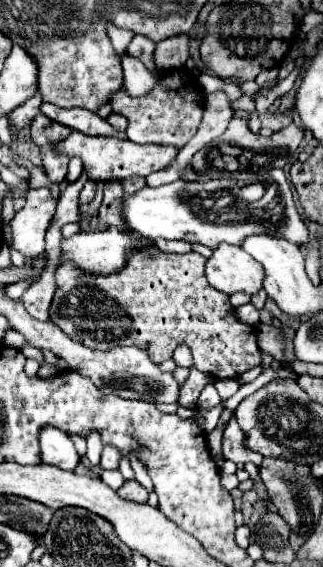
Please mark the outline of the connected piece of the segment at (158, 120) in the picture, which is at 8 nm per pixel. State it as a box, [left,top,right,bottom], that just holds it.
[109,35,203,149]

